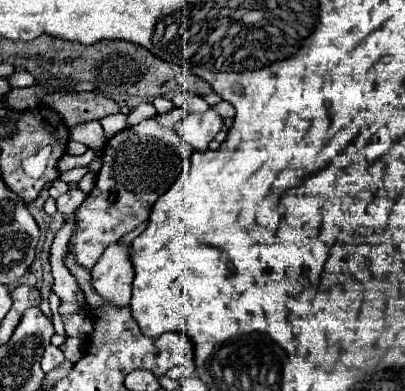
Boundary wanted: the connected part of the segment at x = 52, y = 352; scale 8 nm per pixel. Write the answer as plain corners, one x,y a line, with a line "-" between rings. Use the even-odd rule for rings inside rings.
50,344
50,346
46,346
46,348
44,348
44,356
42,356
42,370
44,370
44,372
54,370
62,360
64,360
62,350

